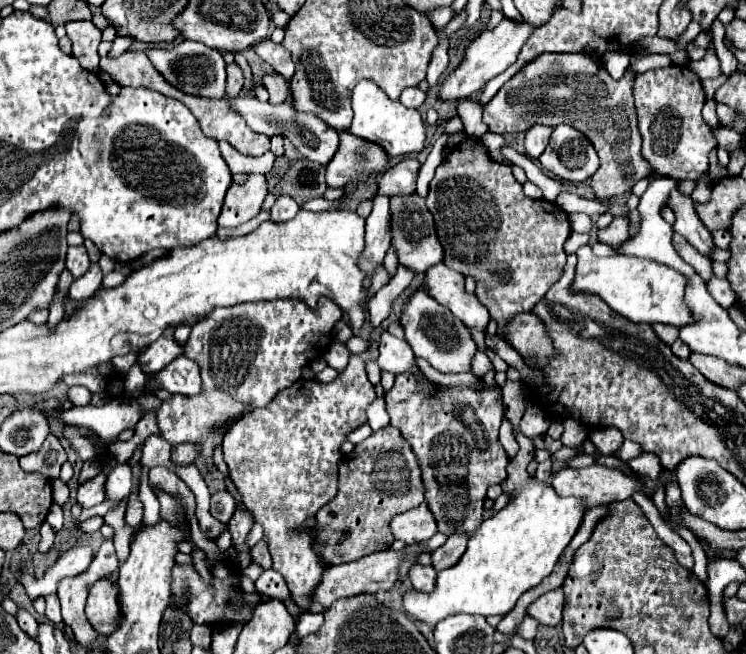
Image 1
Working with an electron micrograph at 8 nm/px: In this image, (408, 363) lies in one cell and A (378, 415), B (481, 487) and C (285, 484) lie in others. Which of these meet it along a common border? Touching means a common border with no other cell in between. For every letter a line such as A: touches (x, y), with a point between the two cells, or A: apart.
A: apart
B: touches (405, 374)
C: touches (378, 351)

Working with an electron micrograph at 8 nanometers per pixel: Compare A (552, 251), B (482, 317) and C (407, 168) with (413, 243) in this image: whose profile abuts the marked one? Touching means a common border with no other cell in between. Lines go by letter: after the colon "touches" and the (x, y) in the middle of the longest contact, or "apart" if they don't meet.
A: touches (435, 229)
B: touches (433, 266)
C: touches (402, 194)

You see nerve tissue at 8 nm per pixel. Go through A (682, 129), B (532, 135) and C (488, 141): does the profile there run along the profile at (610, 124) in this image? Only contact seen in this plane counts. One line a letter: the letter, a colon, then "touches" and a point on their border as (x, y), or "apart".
A: touches (638, 127)
B: touches (538, 124)
C: touches (494, 132)

